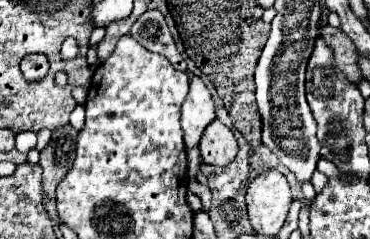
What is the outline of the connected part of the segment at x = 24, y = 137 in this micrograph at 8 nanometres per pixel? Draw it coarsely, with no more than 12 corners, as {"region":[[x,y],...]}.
{"region":[[22,132],[16,136],[16,148],[28,154],[36,146],[34,132]]}

